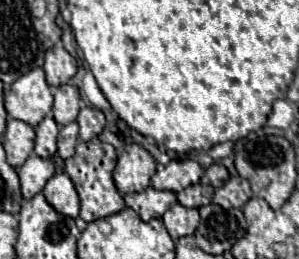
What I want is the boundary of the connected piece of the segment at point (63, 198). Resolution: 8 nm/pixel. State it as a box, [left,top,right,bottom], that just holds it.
[44,173,80,219]

